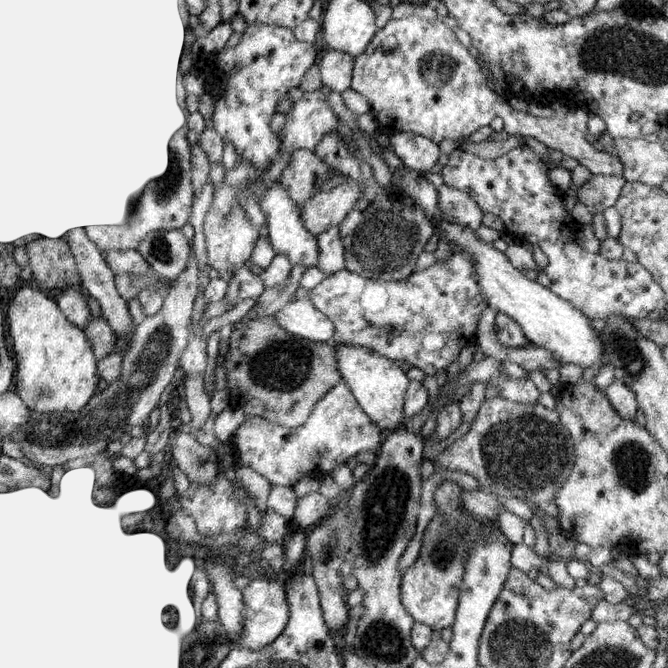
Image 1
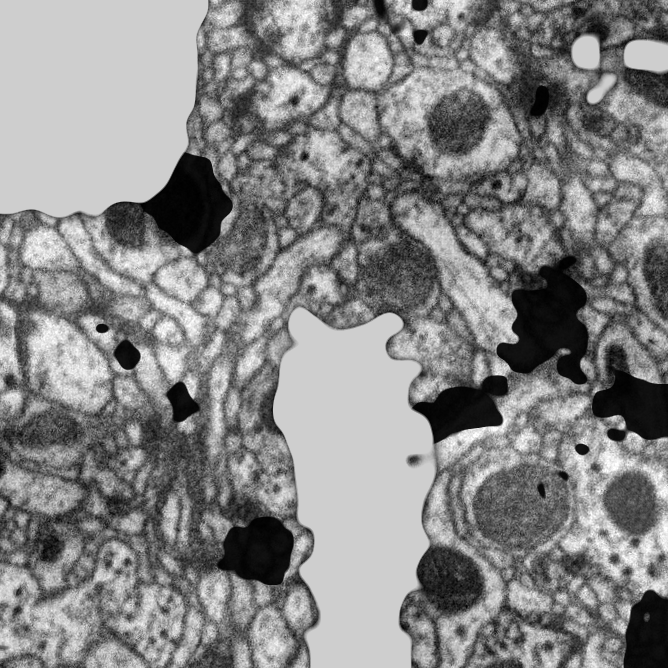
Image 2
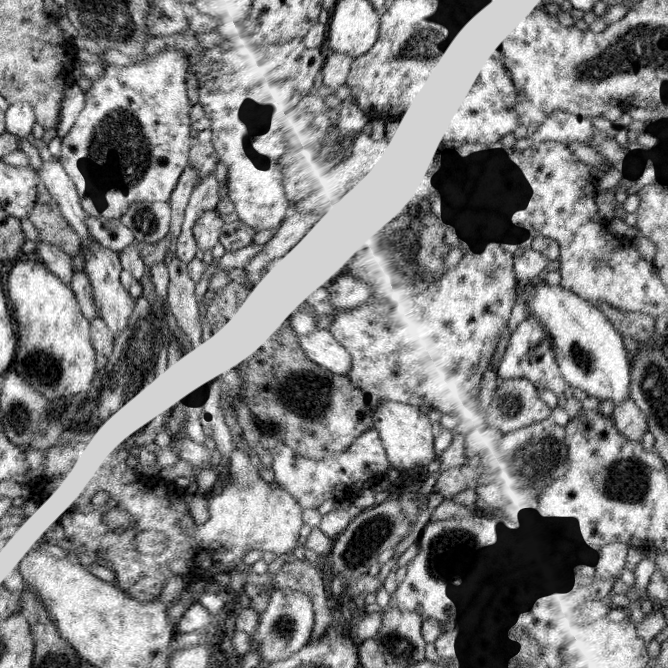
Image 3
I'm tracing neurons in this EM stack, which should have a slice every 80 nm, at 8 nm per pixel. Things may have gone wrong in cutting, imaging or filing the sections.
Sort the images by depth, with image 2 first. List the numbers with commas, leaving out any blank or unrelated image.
2, 1, 3

